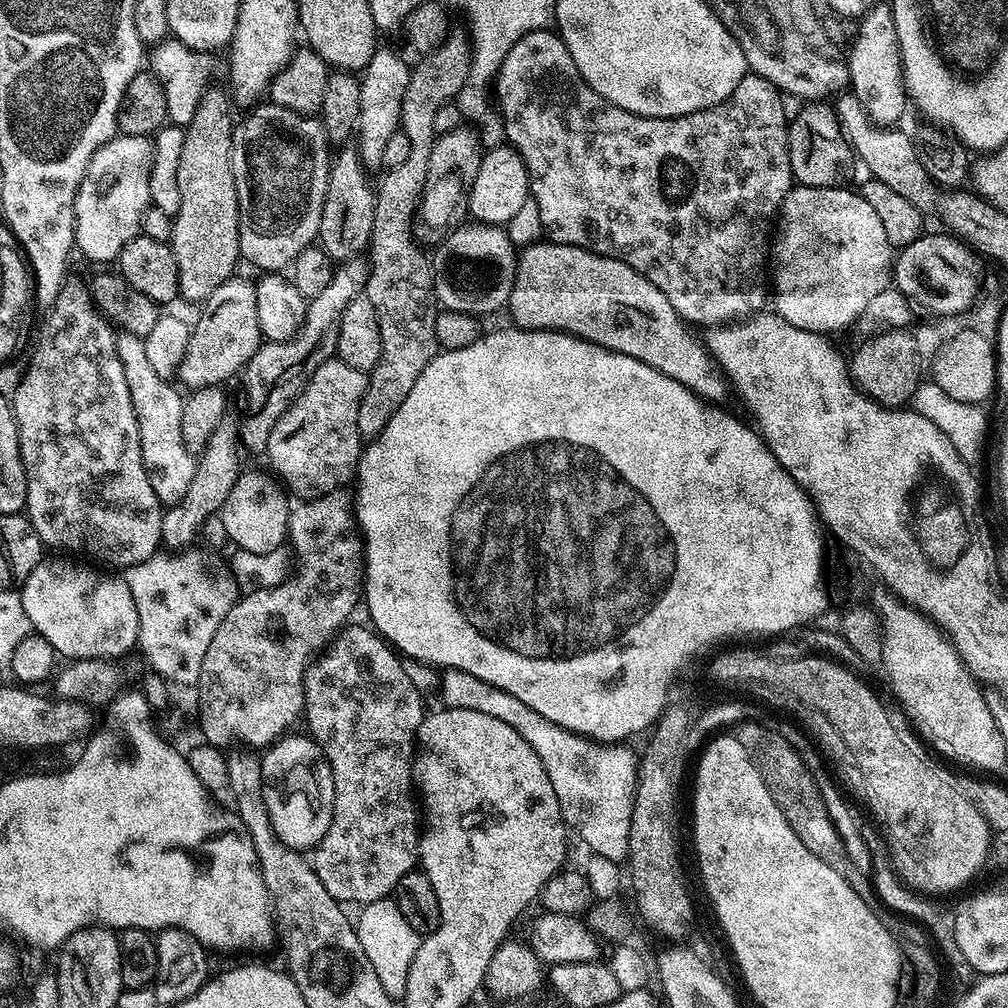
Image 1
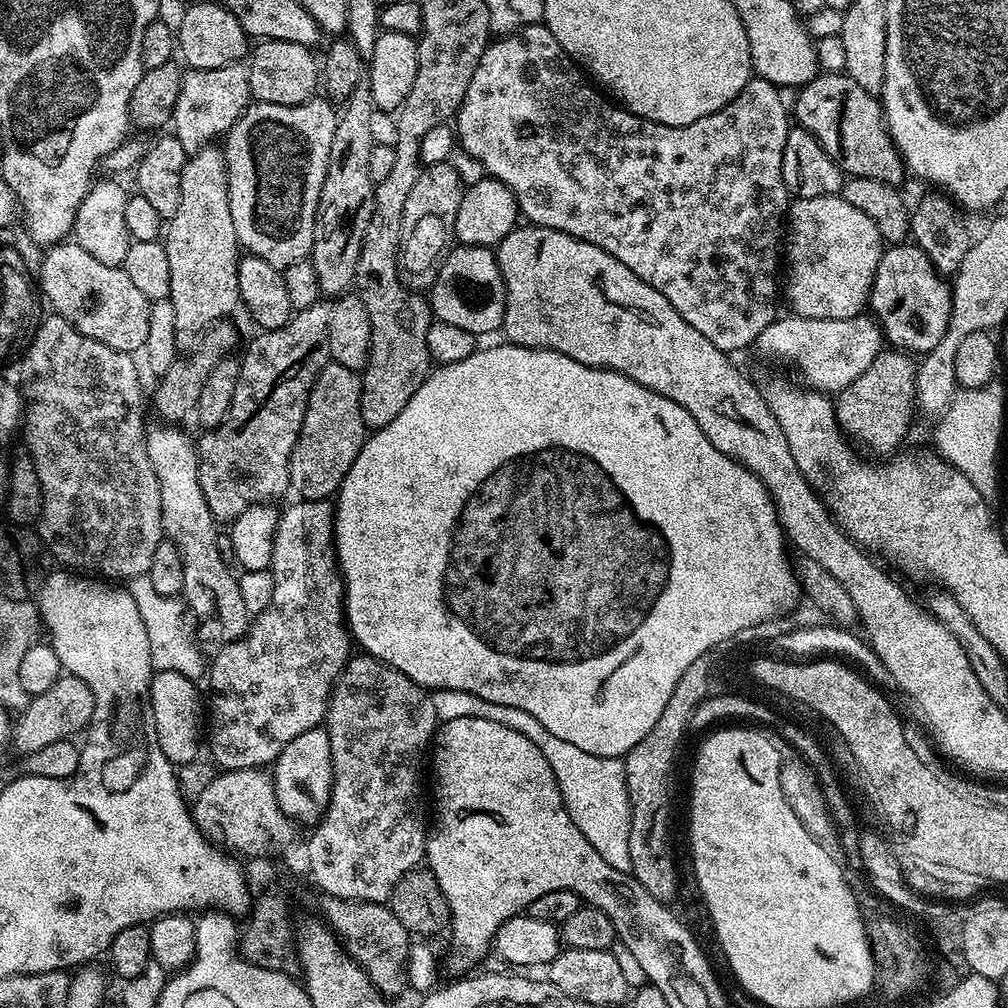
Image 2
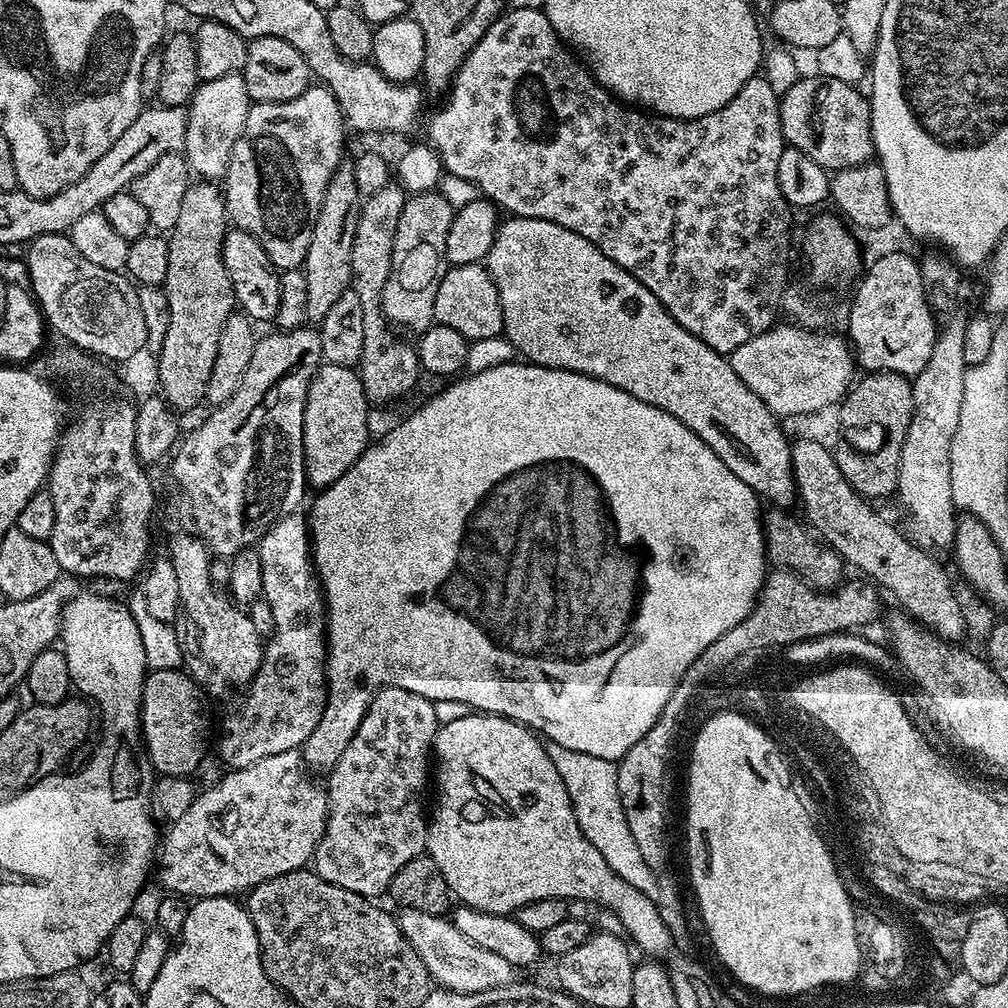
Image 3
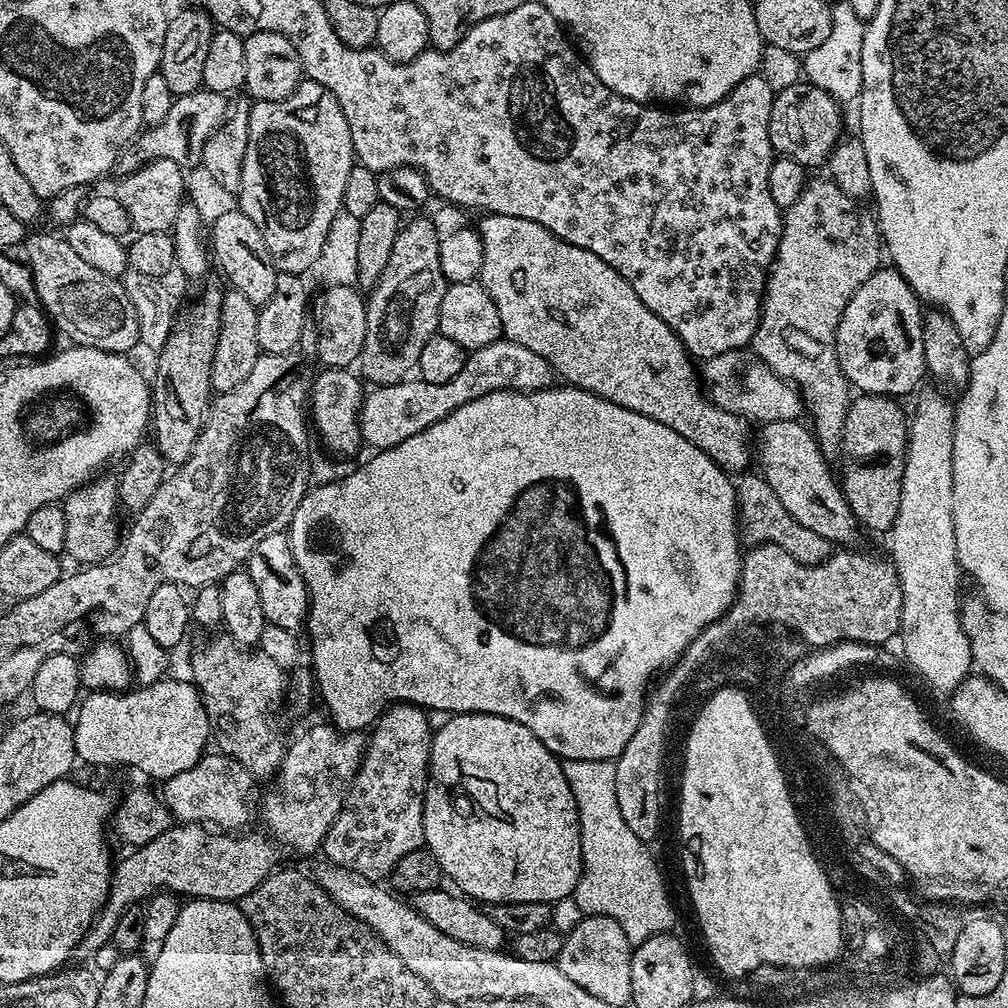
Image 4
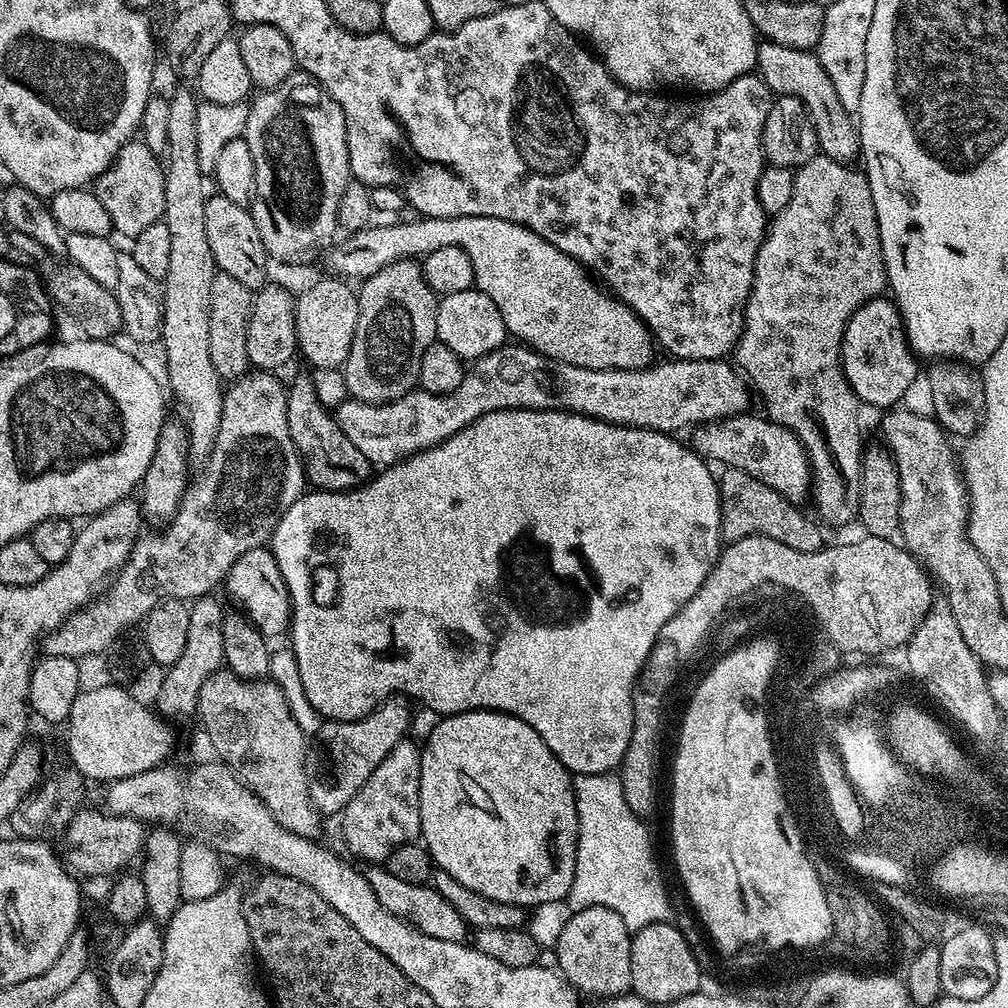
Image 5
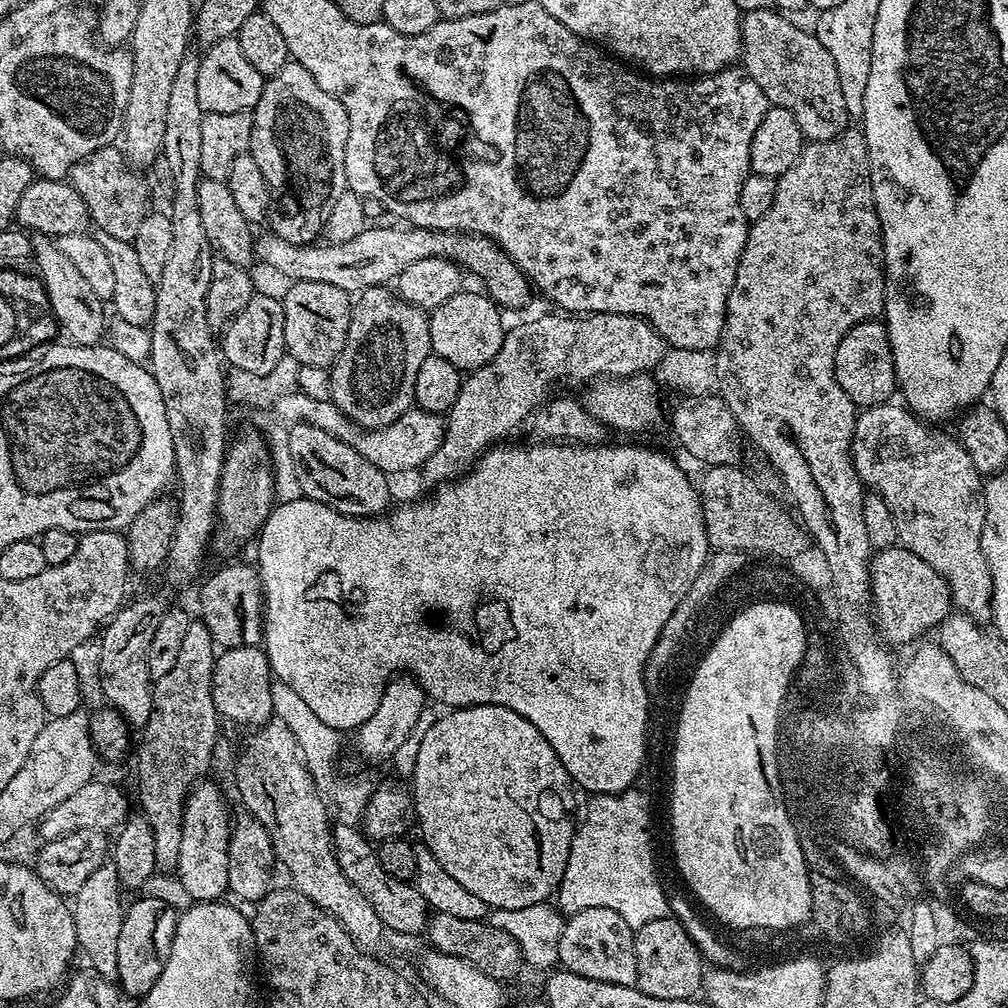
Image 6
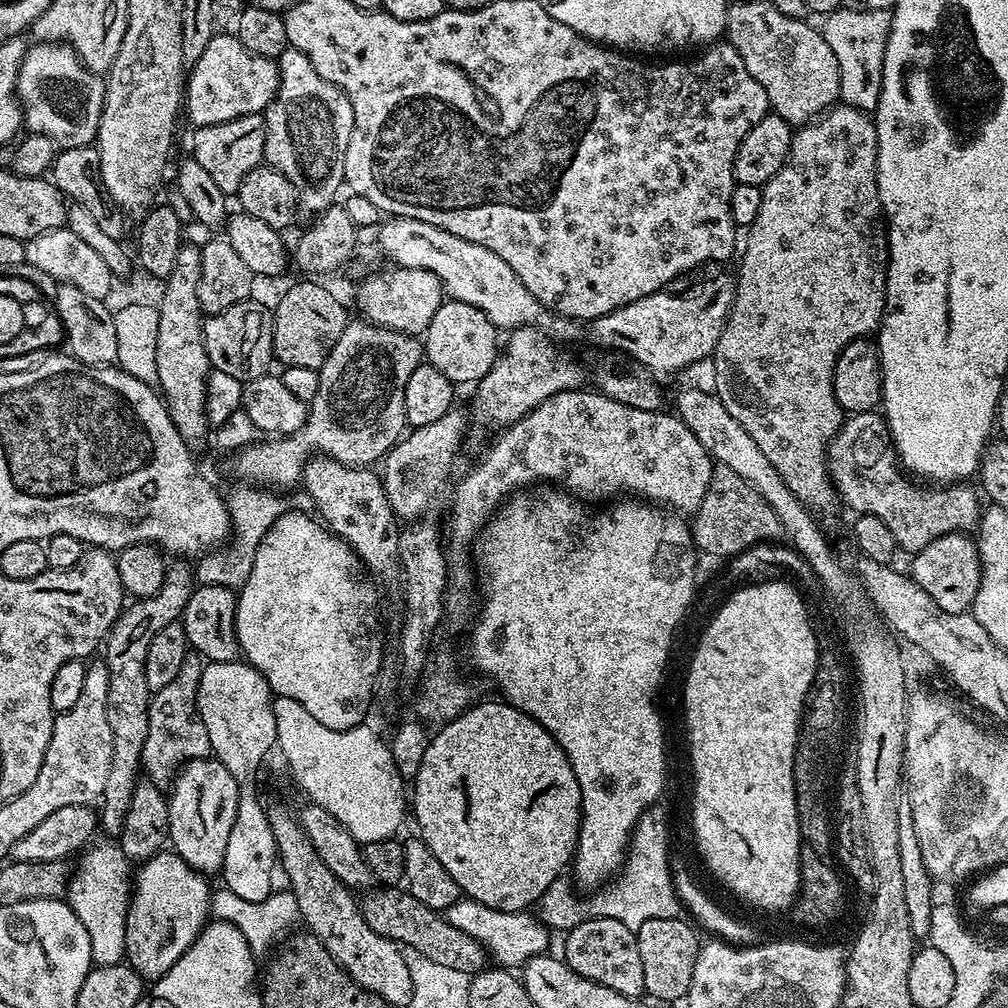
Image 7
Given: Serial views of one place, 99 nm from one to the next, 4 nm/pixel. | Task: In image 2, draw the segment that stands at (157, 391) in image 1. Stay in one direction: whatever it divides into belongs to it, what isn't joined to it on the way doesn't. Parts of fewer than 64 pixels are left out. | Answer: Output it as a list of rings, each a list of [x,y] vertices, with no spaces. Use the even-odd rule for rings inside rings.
[[[156,422],[144,434],[146,454],[150,454],[150,466],[154,466],[154,474],[158,474],[158,490],[162,494],[162,526],[167,539],[180,551],[182,570],[184,571],[183,599],[193,613],[205,616],[208,620],[217,620],[222,631],[228,635],[229,641],[239,640],[248,631],[250,615],[246,605],[242,602],[237,573],[228,569],[224,556],[220,553],[220,536],[216,533],[218,521],[212,515],[208,500],[202,494],[202,486],[198,478],[198,462],[196,457],[196,444],[184,432],[179,432],[179,427],[168,422]]]

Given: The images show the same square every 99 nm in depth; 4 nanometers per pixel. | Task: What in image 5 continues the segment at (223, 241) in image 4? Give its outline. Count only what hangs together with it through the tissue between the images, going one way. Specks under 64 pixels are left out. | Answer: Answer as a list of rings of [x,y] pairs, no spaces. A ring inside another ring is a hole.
[[[219,194],[209,195],[204,205],[206,206],[206,238],[210,242],[210,254],[214,254],[217,269],[230,274],[230,278],[242,282],[242,286],[253,290],[259,289],[267,281],[266,264],[269,255],[266,246],[262,246],[262,238],[258,234],[258,226],[254,222],[251,211],[245,205],[230,202],[230,198]]]

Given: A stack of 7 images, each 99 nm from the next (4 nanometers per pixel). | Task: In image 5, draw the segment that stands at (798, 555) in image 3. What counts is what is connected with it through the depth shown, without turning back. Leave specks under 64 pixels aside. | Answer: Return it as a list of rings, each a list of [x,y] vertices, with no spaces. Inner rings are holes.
[[[725,467],[721,472],[724,473],[719,473],[718,476],[720,534],[725,541],[741,540],[747,536],[765,536],[790,546],[790,550],[818,552],[825,547],[825,529],[815,519],[812,521],[806,513],[800,512],[804,510],[782,498],[782,494],[770,490],[766,482],[758,482],[758,478],[754,478],[754,474],[746,474],[746,470]]]

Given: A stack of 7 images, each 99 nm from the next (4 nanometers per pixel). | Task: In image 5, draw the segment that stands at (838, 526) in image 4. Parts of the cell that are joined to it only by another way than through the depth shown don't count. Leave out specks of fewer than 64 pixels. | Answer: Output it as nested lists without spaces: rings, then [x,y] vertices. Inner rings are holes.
[[[752,415],[726,416],[699,425],[690,439],[691,447],[705,460],[717,460],[720,466],[746,470],[746,474],[754,474],[758,482],[766,482],[770,490],[782,494],[790,503],[803,505],[812,490],[812,467],[802,442],[789,428],[775,424],[763,415]]]

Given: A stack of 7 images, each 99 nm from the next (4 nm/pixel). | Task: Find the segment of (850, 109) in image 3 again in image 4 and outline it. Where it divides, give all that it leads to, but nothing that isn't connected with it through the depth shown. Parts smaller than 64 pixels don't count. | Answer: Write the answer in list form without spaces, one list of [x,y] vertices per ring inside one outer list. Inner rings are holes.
[[[799,82],[775,93],[770,110],[770,142],[773,153],[786,158],[794,158],[794,162],[805,166],[823,165],[834,150],[836,143],[842,139],[843,132],[840,131],[844,128],[844,120],[840,117],[840,108],[841,105],[826,90],[807,82]]]

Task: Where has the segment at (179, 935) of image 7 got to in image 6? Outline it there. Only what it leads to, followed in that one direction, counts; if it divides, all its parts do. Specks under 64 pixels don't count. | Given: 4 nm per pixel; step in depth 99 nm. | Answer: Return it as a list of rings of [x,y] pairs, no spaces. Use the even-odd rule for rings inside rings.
[[[148,896],[137,904],[127,905],[121,934],[118,937],[117,972],[115,979],[118,988],[133,998],[145,996],[158,982],[158,974],[166,966],[166,958],[170,958],[170,946],[174,942],[174,930],[178,919],[177,909],[172,909],[164,900],[155,900]]]

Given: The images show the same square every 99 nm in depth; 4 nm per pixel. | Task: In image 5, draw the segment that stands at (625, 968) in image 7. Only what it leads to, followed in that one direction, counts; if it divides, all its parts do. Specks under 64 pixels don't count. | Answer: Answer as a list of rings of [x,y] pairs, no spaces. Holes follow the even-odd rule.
[[[590,906],[586,910],[573,912],[554,949],[558,971],[585,997],[607,998],[625,995],[632,986],[630,978],[632,937],[633,933],[626,926],[626,922],[622,922],[622,918],[618,918],[618,914],[614,914],[614,910],[606,906]]]

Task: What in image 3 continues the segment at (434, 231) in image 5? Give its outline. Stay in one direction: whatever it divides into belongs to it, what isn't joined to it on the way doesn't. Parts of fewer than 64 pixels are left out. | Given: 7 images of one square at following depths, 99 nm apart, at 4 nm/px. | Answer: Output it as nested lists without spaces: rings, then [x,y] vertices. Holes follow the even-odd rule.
[[[512,216],[505,224],[503,221],[497,227],[496,237],[488,251],[486,267],[498,290],[502,318],[504,319],[503,335],[512,343],[513,349],[519,355],[520,352],[524,355],[521,357],[527,363],[557,368],[558,370],[570,370],[578,374],[586,374],[590,378],[598,378],[618,390],[626,390],[626,394],[634,394],[634,398],[638,398],[650,406],[658,406],[658,410],[666,410],[666,414],[674,414],[674,418],[678,418],[678,422],[682,422],[682,426],[694,430],[694,434],[698,434],[698,438],[702,438],[702,442],[706,442],[706,446],[710,446],[710,450],[714,450],[714,454],[718,454],[718,458],[722,458],[722,462],[726,462],[727,468],[732,473],[738,474],[738,478],[742,478],[742,482],[746,482],[746,486],[750,486],[750,490],[754,490],[761,501],[768,503],[769,500],[772,506],[780,510],[791,509],[793,507],[791,504],[797,503],[796,479],[792,473],[792,444],[790,439],[788,440],[787,434],[780,429],[781,421],[768,409],[766,402],[762,402],[762,398],[758,398],[758,394],[754,394],[754,390],[750,390],[750,386],[746,386],[746,382],[742,382],[742,378],[738,378],[738,374],[734,374],[732,361],[725,353],[714,351],[710,346],[706,346],[706,342],[702,342],[694,334],[690,334],[690,330],[686,330],[686,326],[679,324],[666,310],[666,306],[662,306],[662,302],[658,302],[658,298],[654,298],[654,294],[650,290],[646,290],[646,286],[642,286],[642,282],[638,282],[638,278],[631,276],[626,270],[622,270],[622,266],[618,266],[618,262],[606,258],[606,254],[602,254],[602,250],[598,250],[598,246],[586,242],[586,238],[582,238],[582,234],[574,234],[574,230],[566,230],[566,226],[558,226],[554,222],[546,222],[538,218]]]

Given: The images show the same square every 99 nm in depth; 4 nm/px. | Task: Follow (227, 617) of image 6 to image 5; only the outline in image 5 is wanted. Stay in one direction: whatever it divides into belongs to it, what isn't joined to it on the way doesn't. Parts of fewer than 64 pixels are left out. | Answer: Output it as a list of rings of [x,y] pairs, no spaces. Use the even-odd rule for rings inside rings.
[[[261,546],[254,550],[246,550],[234,566],[230,566],[226,577],[226,589],[238,607],[244,608],[243,615],[249,624],[272,638],[275,632],[287,633],[292,619],[292,603],[288,597],[288,587],[278,570],[278,562],[274,558],[271,547]]]

